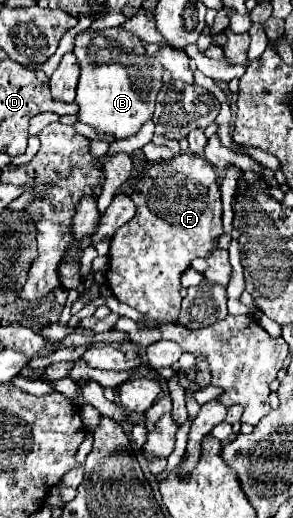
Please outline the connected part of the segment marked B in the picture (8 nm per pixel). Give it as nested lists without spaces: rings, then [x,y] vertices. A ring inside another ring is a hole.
[[[123,28],[81,32],[75,38],[73,54],[81,68],[75,96],[79,122],[91,126],[99,134],[111,134],[115,140],[137,134],[141,126],[153,118],[155,98],[163,88],[165,68],[145,52],[137,36]]]

